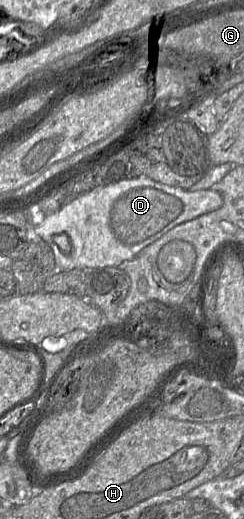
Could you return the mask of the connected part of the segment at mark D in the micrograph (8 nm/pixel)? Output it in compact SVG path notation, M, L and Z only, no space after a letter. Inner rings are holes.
M147 176L129 177L95 187L91 191L74 198L57 212L46 215L34 229L37 236L50 245L54 253L55 263L60 269L112 267L133 259L143 248L178 224L214 211L220 208L222 204L221 194L212 189L188 191L154 181ZM62 233L65 233L71 240L69 254L62 252L54 241L54 236Z

